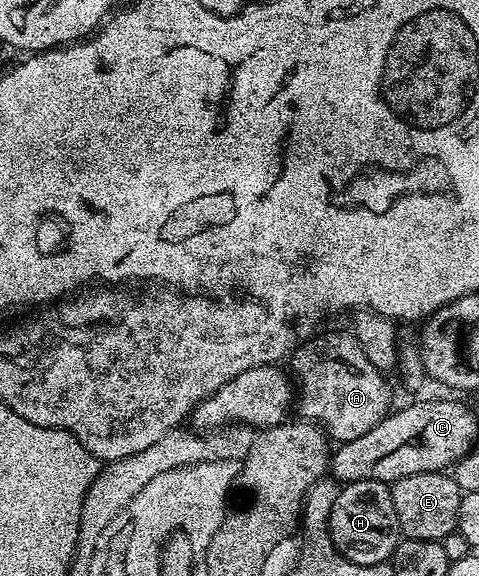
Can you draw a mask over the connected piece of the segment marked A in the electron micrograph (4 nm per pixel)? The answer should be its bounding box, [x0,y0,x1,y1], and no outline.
[287,332,391,442]

